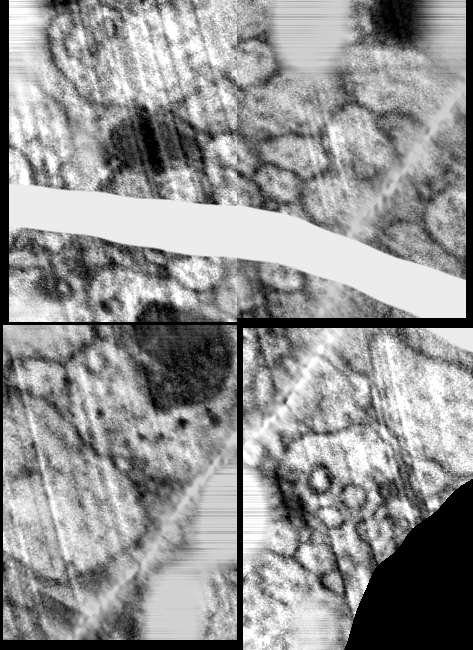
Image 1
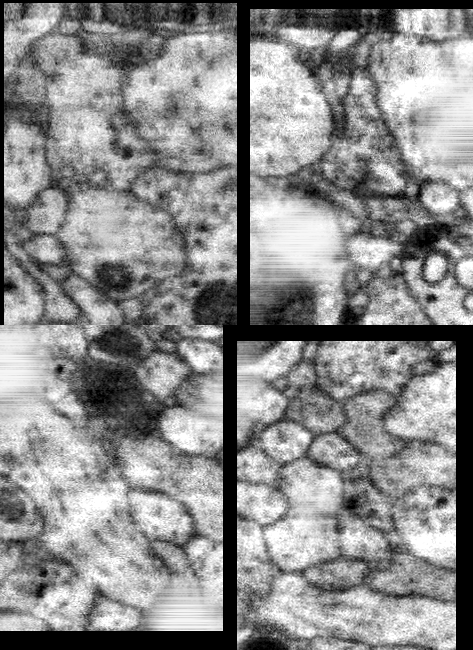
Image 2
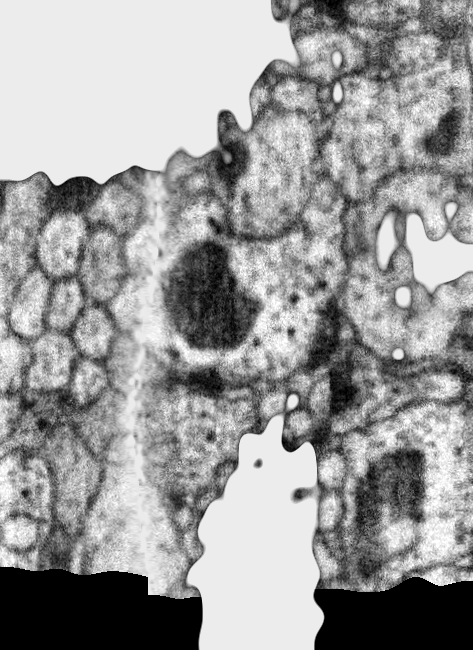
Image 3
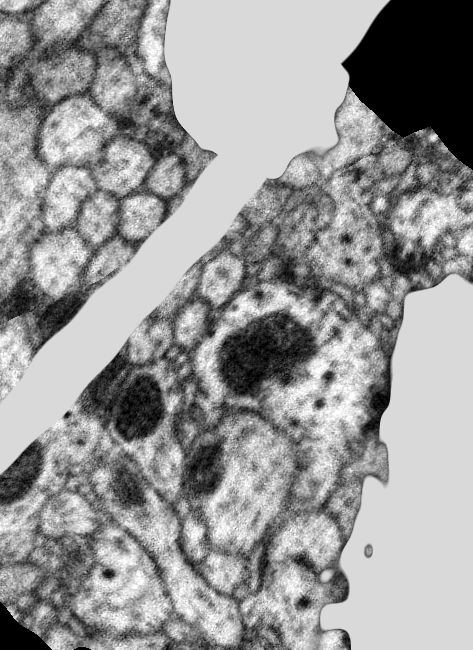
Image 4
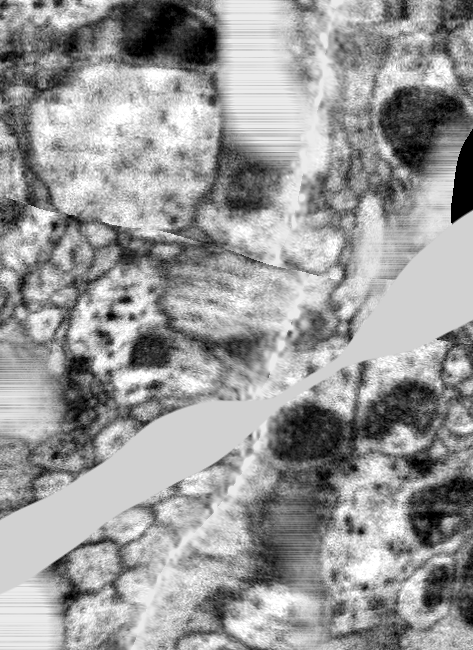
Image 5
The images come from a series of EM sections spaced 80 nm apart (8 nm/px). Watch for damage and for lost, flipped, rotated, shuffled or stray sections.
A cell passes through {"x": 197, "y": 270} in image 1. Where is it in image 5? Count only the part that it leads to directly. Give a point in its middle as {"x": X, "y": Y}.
{"x": 204, "y": 480}

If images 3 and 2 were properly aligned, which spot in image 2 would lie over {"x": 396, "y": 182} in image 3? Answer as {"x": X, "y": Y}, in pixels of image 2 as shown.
{"x": 151, "y": 116}

